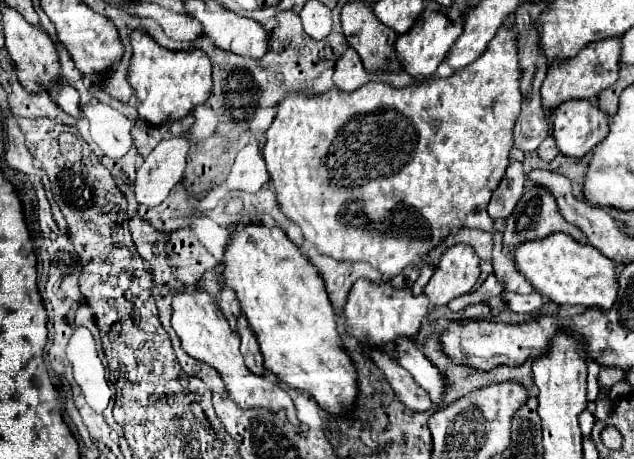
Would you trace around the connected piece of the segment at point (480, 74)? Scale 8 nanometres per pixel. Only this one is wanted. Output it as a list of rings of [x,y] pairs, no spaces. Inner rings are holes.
[[[516,30],[512,32],[498,32],[494,36],[494,40],[488,44],[484,56],[480,56],[480,60],[472,62],[470,66],[454,72],[448,78],[426,78],[428,84],[414,84],[414,86],[406,86],[406,88],[390,88],[388,84],[380,84],[380,82],[368,82],[352,92],[342,92],[336,86],[332,86],[326,92],[320,94],[294,94],[282,102],[278,102],[276,106],[276,118],[270,124],[270,128],[266,130],[266,146],[264,146],[264,160],[266,160],[266,168],[270,172],[270,180],[272,186],[276,190],[278,196],[278,204],[280,210],[286,214],[288,220],[292,220],[294,224],[300,226],[304,240],[314,246],[320,254],[330,256],[338,262],[366,262],[372,268],[376,268],[384,278],[394,278],[398,276],[406,266],[419,266],[420,275],[418,280],[412,286],[412,294],[422,294],[422,290],[430,280],[433,272],[431,267],[424,263],[426,256],[432,248],[440,246],[446,238],[452,236],[454,228],[456,232],[462,228],[478,228],[484,230],[488,234],[492,234],[494,240],[494,248],[492,248],[492,264],[494,264],[494,274],[496,278],[502,282],[502,292],[516,292],[516,294],[530,294],[534,292],[532,286],[528,286],[528,282],[520,276],[520,272],[516,272],[510,264],[512,264],[512,256],[504,254],[504,244],[502,244],[502,232],[498,232],[494,228],[492,218],[486,212],[486,204],[492,196],[492,190],[498,186],[500,178],[504,176],[504,170],[508,166],[508,152],[512,148],[512,124],[516,120],[516,116],[520,114],[520,84],[518,84],[518,56],[516,56]]]

